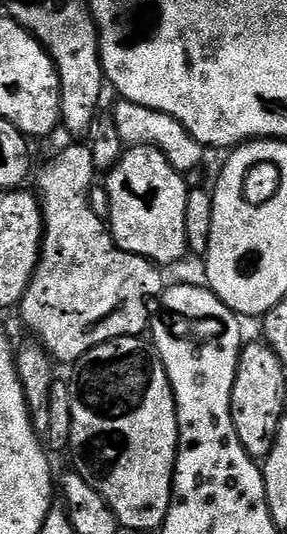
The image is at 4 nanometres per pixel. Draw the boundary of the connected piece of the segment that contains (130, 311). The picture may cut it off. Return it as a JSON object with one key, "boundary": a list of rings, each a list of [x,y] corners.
{"boundary":[[[72,142],[40,172],[38,199],[44,214],[44,243],[40,246],[40,260],[32,273],[32,281],[20,299],[18,313],[25,326],[36,335],[33,337],[44,345],[53,361],[61,365],[75,365],[82,354],[111,340],[123,336],[143,337],[150,328],[148,311],[154,308],[166,287],[166,279],[160,273],[163,271],[152,261],[119,248],[112,240],[106,220],[92,209],[90,185],[97,176],[90,147],[84,142]]]}

